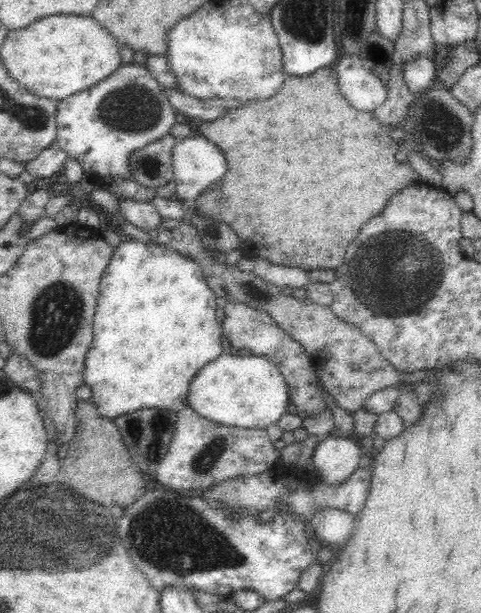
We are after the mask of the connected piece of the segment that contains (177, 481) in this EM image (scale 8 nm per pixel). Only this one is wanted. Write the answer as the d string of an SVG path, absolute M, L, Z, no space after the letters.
M186 406L178 412L168 452L155 471L156 480L157 484L176 492L207 489L233 476L266 472L280 458L281 453L274 449L266 429L222 426L200 418Z

